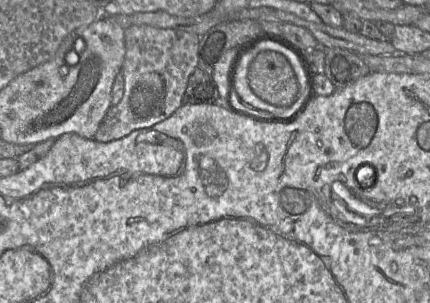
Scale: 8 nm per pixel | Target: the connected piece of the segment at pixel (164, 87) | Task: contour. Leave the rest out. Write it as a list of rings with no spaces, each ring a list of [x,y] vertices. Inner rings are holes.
[[[149,25],[126,28],[126,52],[120,70],[124,77],[124,94],[117,105],[108,109],[93,139],[98,142],[121,139],[135,130],[162,122],[180,108],[188,79],[198,67],[200,37],[181,30]]]

